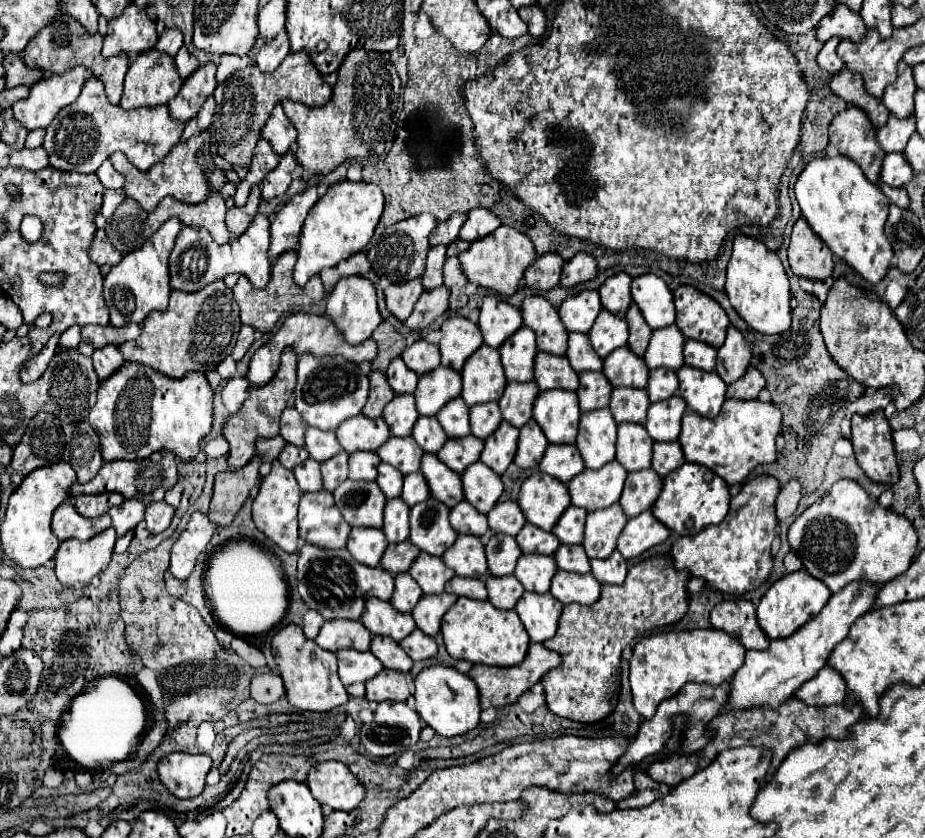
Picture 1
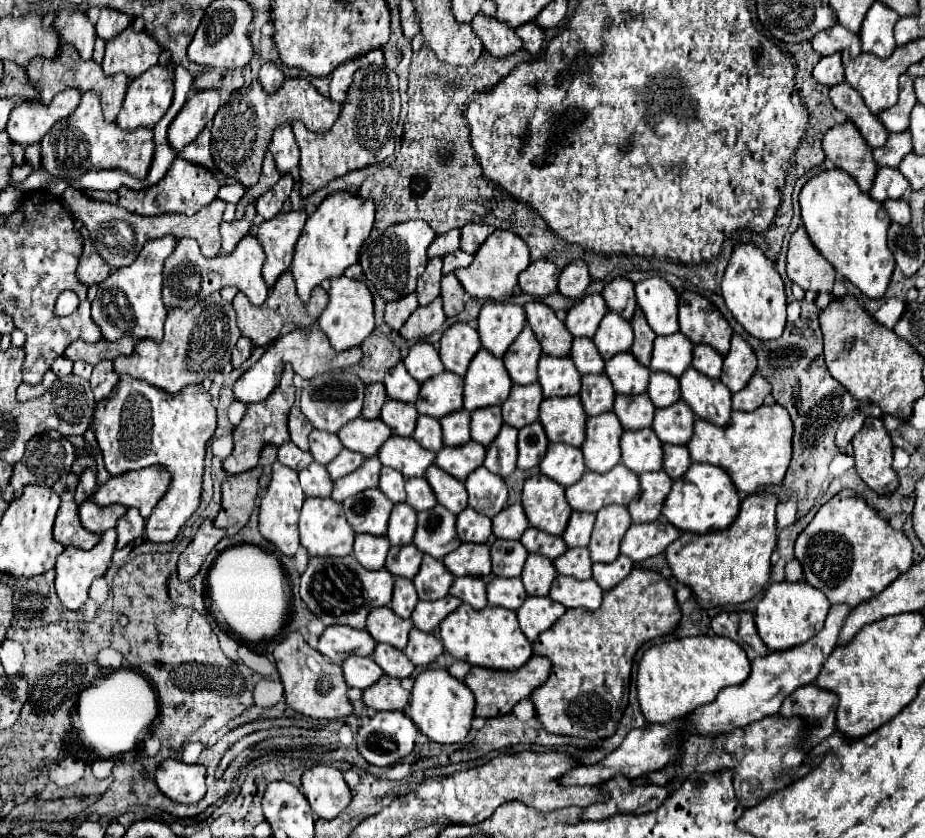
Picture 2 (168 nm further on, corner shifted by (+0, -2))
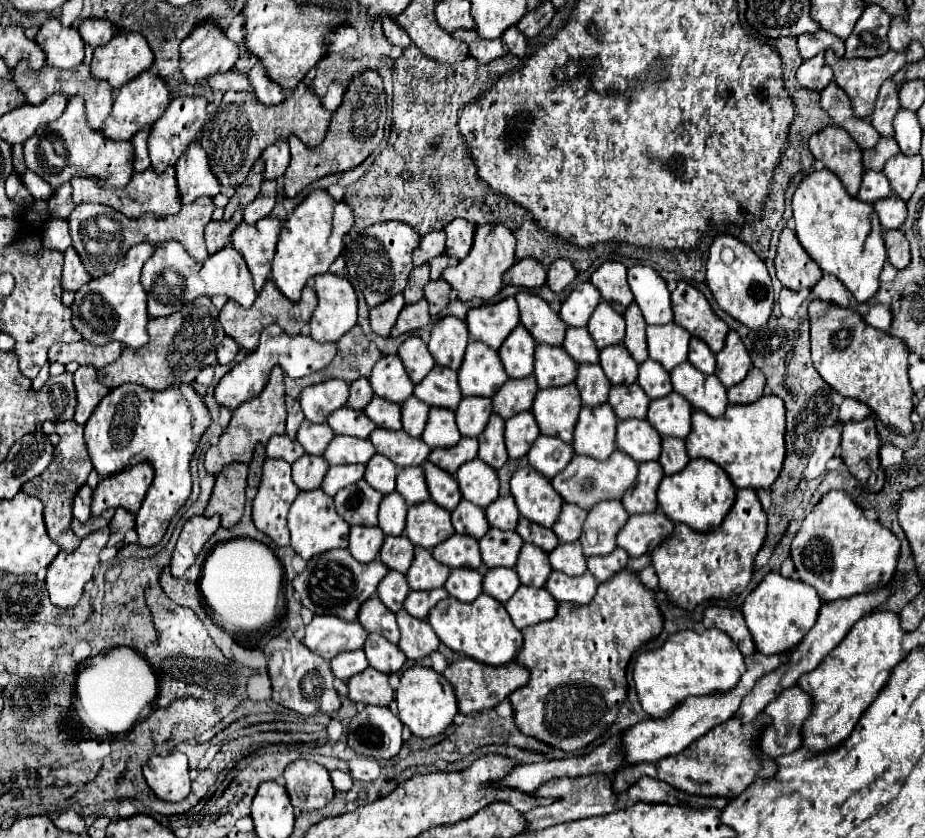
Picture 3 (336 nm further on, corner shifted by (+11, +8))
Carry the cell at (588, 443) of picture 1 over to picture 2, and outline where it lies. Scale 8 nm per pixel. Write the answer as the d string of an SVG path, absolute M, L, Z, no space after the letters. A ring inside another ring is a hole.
M613 411L595 415L587 419L587 439L581 447L585 455L585 465L591 471L605 473L613 469L621 461L619 439L623 435L623 427Z

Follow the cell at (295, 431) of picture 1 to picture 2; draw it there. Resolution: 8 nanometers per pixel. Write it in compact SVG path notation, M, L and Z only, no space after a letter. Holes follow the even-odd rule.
M293 407L291 413L289 413L289 433L291 433L291 441L307 451L309 449L309 433L313 431L313 425L307 421L307 417L297 409Z

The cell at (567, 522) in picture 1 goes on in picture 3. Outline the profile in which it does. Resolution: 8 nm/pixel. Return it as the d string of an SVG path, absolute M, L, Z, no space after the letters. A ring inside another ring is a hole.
M572 503L562 505L562 513L552 527L552 531L556 533L560 543L570 543L570 541L576 541L580 537L586 513L588 511L584 511L582 507L576 507Z

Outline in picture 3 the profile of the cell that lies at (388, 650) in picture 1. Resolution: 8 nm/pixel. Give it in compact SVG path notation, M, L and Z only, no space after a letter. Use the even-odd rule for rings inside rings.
M370 633L364 643L364 653L370 665L382 673L396 673L402 669L406 655L400 651L398 645L392 645L378 633Z

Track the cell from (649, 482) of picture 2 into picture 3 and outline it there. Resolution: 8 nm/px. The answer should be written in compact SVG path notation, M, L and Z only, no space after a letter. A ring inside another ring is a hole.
M644 461L638 465L638 477L632 489L622 497L622 505L630 515L652 513L656 511L656 489L664 477L664 471L658 461Z

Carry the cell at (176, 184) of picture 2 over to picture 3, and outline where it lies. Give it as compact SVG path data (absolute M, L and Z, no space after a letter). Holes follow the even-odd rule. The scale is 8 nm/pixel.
M174 165L166 167L166 171L156 173L152 167L146 169L144 173L134 173L128 187L124 189L114 189L114 187L100 187L100 183L96 183L96 179L80 179L80 175L76 179L70 179L70 185L74 189L72 199L74 203L102 203L102 205L110 205L116 211L124 213L126 217L140 217L144 213L156 213L156 215L174 215L182 209L180 205L180 191L176 187L176 175L174 175Z

